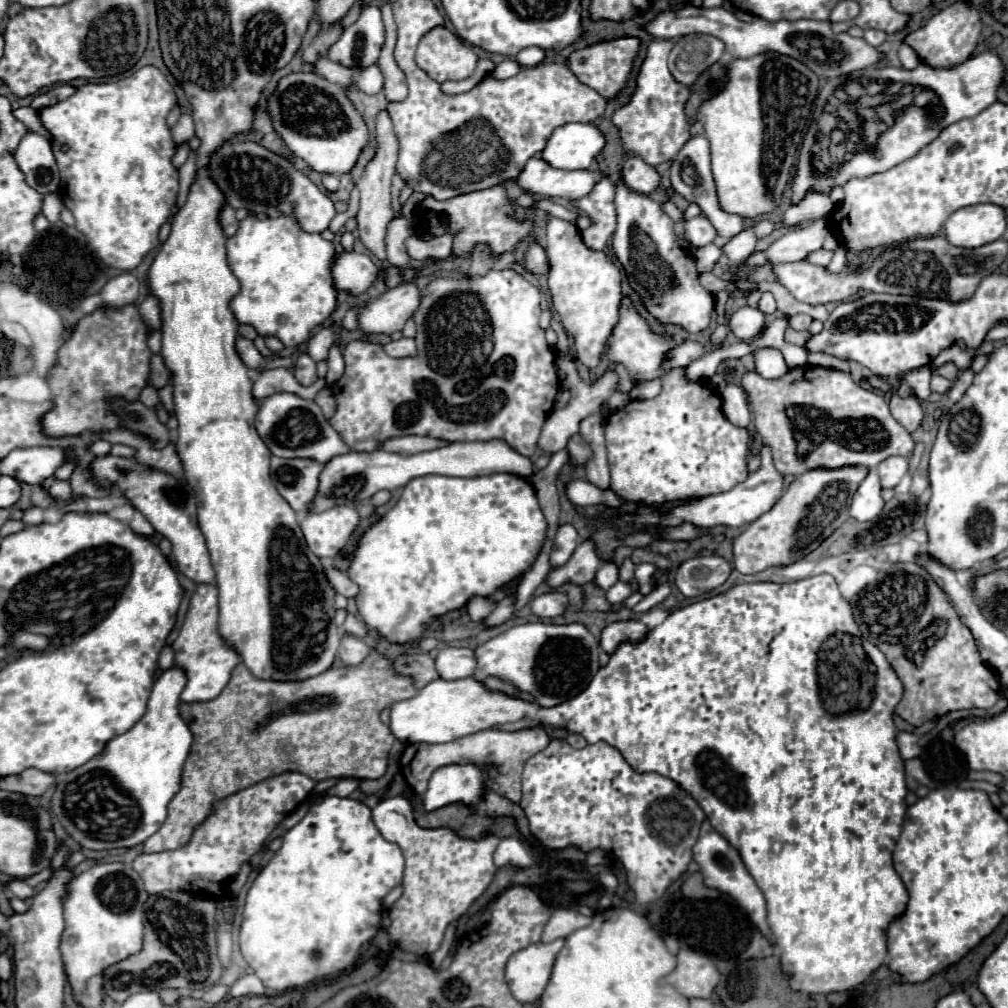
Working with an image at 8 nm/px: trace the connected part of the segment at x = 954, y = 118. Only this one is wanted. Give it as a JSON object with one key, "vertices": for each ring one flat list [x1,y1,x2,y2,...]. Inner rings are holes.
{"vertices":[[977,53,965,59,961,65,953,65,949,69,933,69,931,65,919,63,915,69,903,69,903,67,869,67,865,69,865,77,885,77,885,81,899,81,899,83,911,83,921,85,925,89,931,89,937,93,945,117,949,117,949,123,957,123,967,117,975,117,985,107,993,105,997,101,997,87,1003,77,1003,63,995,53]]}

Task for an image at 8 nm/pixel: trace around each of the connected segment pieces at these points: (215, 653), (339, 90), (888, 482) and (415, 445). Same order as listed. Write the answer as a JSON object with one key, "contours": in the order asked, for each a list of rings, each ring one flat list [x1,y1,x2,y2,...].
{"contours":[[[215,585,197,587,197,591,191,597,187,617,171,647,175,653,175,667,183,669,187,675,187,685,181,693,183,703,211,701,229,683,231,671,239,663,239,655,223,641,223,637,217,631,217,587]],[[299,71,299,73,285,75,277,83,267,105,269,105,273,129,283,139,287,149,291,153,295,153,295,157,307,161,319,173,347,173,347,171,351,171,361,149,369,141,369,129,363,123,363,119,361,119,359,111,355,109,355,105,351,103,351,99,347,97,347,91,335,83,329,83,327,79,317,77,315,73]],[[887,457,879,467,879,477,881,477,881,487,893,489,901,477,907,473,907,459,905,457]],[[407,435,407,437,393,437,381,443,381,449,389,453,399,453,399,455,413,455,429,449,437,449,447,445,447,441,431,439,431,437,417,437,417,435]]]}

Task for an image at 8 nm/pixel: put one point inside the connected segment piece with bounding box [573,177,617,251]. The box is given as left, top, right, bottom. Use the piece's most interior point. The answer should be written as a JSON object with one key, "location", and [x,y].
{"location":[598,205]}

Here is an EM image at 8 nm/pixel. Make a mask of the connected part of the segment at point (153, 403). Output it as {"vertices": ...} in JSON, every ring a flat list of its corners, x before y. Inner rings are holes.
{"vertices":[[145,385,145,389,139,393,139,401,141,403,145,403,147,407,157,407,157,403,159,403,159,395,157,395,157,389,155,387,151,387,151,385]]}

